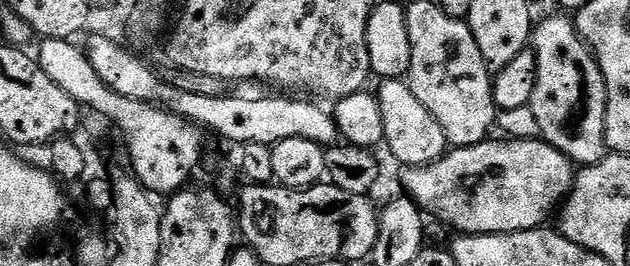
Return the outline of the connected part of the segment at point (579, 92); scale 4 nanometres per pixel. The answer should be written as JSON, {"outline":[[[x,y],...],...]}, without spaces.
{"outline":[[[546,17],[532,29],[532,52],[534,55],[534,90],[529,106],[536,115],[538,137],[556,151],[560,151],[575,166],[585,167],[600,163],[608,155],[606,148],[606,80],[600,71],[589,45],[582,40],[573,20],[566,17]]]}

